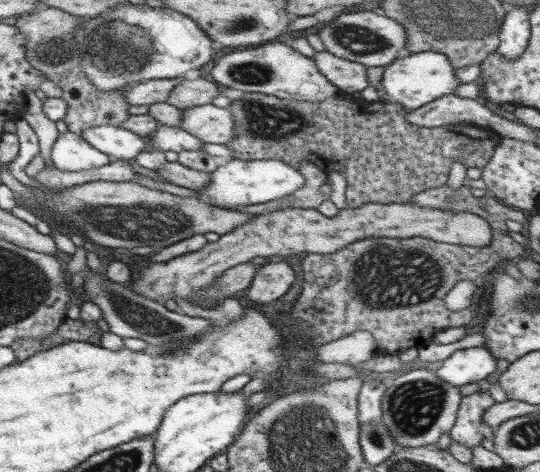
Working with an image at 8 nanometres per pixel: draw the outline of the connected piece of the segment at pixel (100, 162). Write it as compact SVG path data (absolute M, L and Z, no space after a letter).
M60 133L51 145L49 159L60 171L75 172L108 165L108 156L91 148L80 135Z

